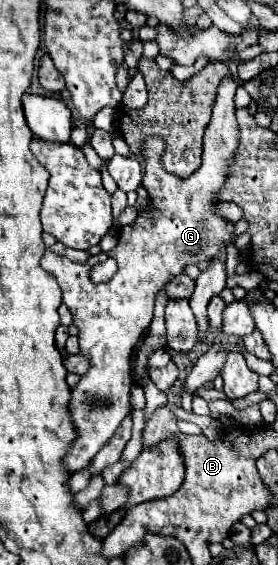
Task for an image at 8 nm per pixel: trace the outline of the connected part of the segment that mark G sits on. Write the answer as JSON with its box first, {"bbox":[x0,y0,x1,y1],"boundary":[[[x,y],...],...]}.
{"bbox":[41,76,239,472],"boundary":[[[229,76],[219,84],[217,100],[209,128],[205,130],[207,148],[203,164],[189,178],[181,180],[161,168],[161,152],[165,142],[161,138],[149,138],[145,142],[145,176],[143,188],[151,196],[151,204],[139,212],[137,220],[121,228],[119,242],[113,248],[111,256],[117,260],[119,270],[115,276],[103,284],[95,284],[89,276],[91,268],[103,262],[107,256],[91,256],[85,264],[71,262],[69,258],[53,252],[45,252],[41,268],[49,272],[61,292],[63,304],[73,314],[73,324],[79,328],[79,348],[81,354],[89,360],[91,368],[81,376],[79,384],[71,390],[69,416],[75,424],[77,438],[69,446],[69,454],[63,458],[63,464],[69,472],[79,472],[87,468],[93,456],[113,438],[115,430],[123,418],[131,412],[129,392],[133,386],[131,358],[133,348],[141,340],[141,334],[151,324],[155,294],[177,274],[183,272],[183,266],[197,264],[199,260],[209,260],[221,254],[227,242],[233,242],[233,224],[217,216],[213,204],[213,192],[221,188],[227,176],[227,164],[233,158],[239,140],[239,128],[235,122],[235,96],[237,84]]]}

